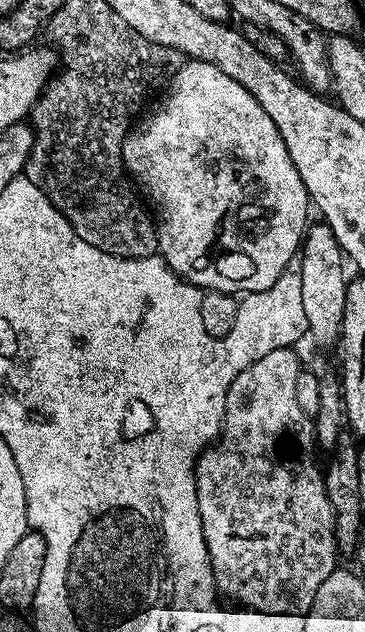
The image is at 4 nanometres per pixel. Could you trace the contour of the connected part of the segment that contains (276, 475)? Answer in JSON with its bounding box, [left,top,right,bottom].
[194,348,339,616]

